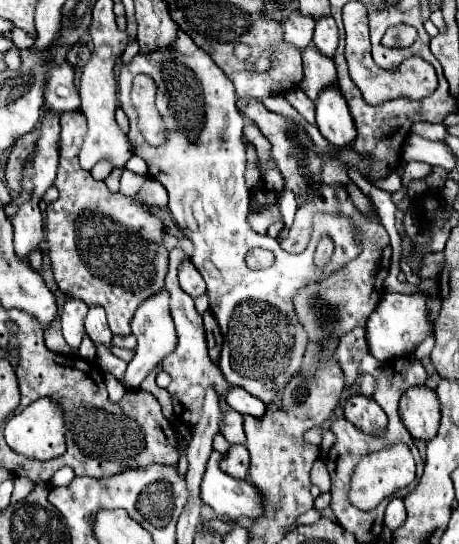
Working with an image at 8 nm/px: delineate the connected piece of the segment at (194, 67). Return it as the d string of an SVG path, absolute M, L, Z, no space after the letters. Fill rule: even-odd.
M177 27L177 31L179 31L179 33L177 33L177 39L175 39L173 45L161 47L161 49L157 49L157 51L153 51L153 53L139 53L139 55L135 55L129 63L123 63L123 65L121 65L121 75L119 75L119 101L121 101L121 109L125 111L125 115L129 117L129 87L131 87L131 81L133 81L133 77L135 77L137 73L145 73L145 75L149 75L149 77L157 83L157 109L159 109L161 117L165 119L165 127L167 127L167 139L165 139L165 143L163 143L161 147L151 147L145 139L131 139L131 133L129 133L129 141L131 141L131 145L133 145L135 155L139 155L141 159L145 159L145 163L147 163L147 167L149 167L149 175L151 175L153 179L157 179L157 181L167 189L167 193L169 193L169 211L171 211L173 219L177 221L177 225L181 227L183 235L185 235L187 239L191 239L191 243L193 243L193 247L195 247L195 251L193 251L193 255L191 255L191 261L193 261L193 265L199 269L199 273L203 275L203 279L205 279L205 283L207 283L209 307L211 307L211 311L213 311L213 315L215 315L215 319L217 319L217 323L219 323L219 327L221 327L221 333L223 333L223 351L221 351L219 367L221 367L225 379L227 379L229 383L233 383L233 385L239 385L239 387L243 387L243 389L247 389L251 395L263 399L265 403L271 403L273 397L275 397L275 393L287 383L287 375L299 371L301 357L303 357L303 349L307 347L307 335L303 333L303 327L299 327L299 319L297 319L297 315L295 315L295 311L293 311L293 295L295 295L295 291L297 291L299 287L303 287L303 285L307 285L307 283L311 283L311 281L319 281L317 277L323 275L323 271L315 265L315 259L313 259L317 241L319 241L325 233L333 239L335 251L333 251L331 261L329 261L327 267L325 267L325 273L333 273L335 269L343 267L345 263L349 263L351 259L355 259L355 257L361 253L361 249L363 249L363 241L361 241L361 237L359 237L361 231L359 231L359 227L351 221L351 217L347 217L347 215L343 215L343 213L317 211L317 213L315 213L315 221L313 223L309 245L307 245L307 249L305 249L303 253L299 253L299 255L291 255L291 253L283 251L283 249L279 247L279 241L273 239L273 237L269 237L269 235L257 235L257 233L253 233L253 229L251 229L249 223L247 223L251 193L249 193L249 187L245 185L245 145L243 145L243 141L241 141L245 119L243 119L243 115L239 113L239 109L237 109L237 105L235 105L235 103L237 103L235 87L233 87L231 79L215 65L215 61L211 61L211 57L207 57L207 53L203 53L203 49L199 49L199 47L191 41L191 37L187 37L187 33L183 33L179 27ZM253 247L269 249L269 251L275 255L275 263L273 263L271 267L265 267L265 269L251 269L251 267L247 267L245 257L247 257L249 249L253 249Z

